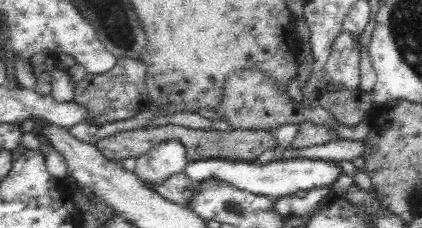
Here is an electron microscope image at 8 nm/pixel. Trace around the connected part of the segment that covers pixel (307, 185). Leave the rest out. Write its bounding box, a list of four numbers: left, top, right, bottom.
[183,157,344,198]

